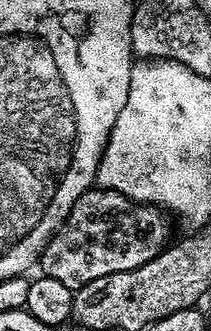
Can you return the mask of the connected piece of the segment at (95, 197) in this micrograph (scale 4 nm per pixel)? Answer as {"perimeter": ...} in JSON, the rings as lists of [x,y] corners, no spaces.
{"perimeter":[[[94,186],[75,202],[65,223],[41,252],[37,263],[40,273],[77,291],[97,278],[135,270],[151,262],[170,243],[168,219],[160,208],[128,200],[110,188]]]}

